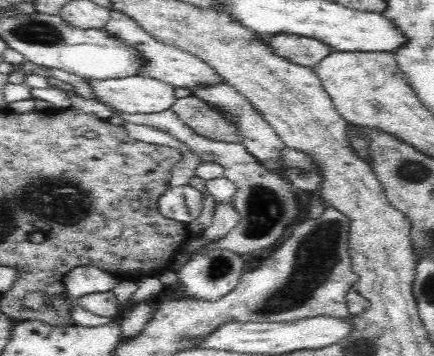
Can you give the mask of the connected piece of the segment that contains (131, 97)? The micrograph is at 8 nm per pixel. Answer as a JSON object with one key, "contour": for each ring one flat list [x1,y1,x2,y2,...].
{"contour":[[151,76,88,79,88,84,99,102,123,113,161,113,175,103,175,87]]}

